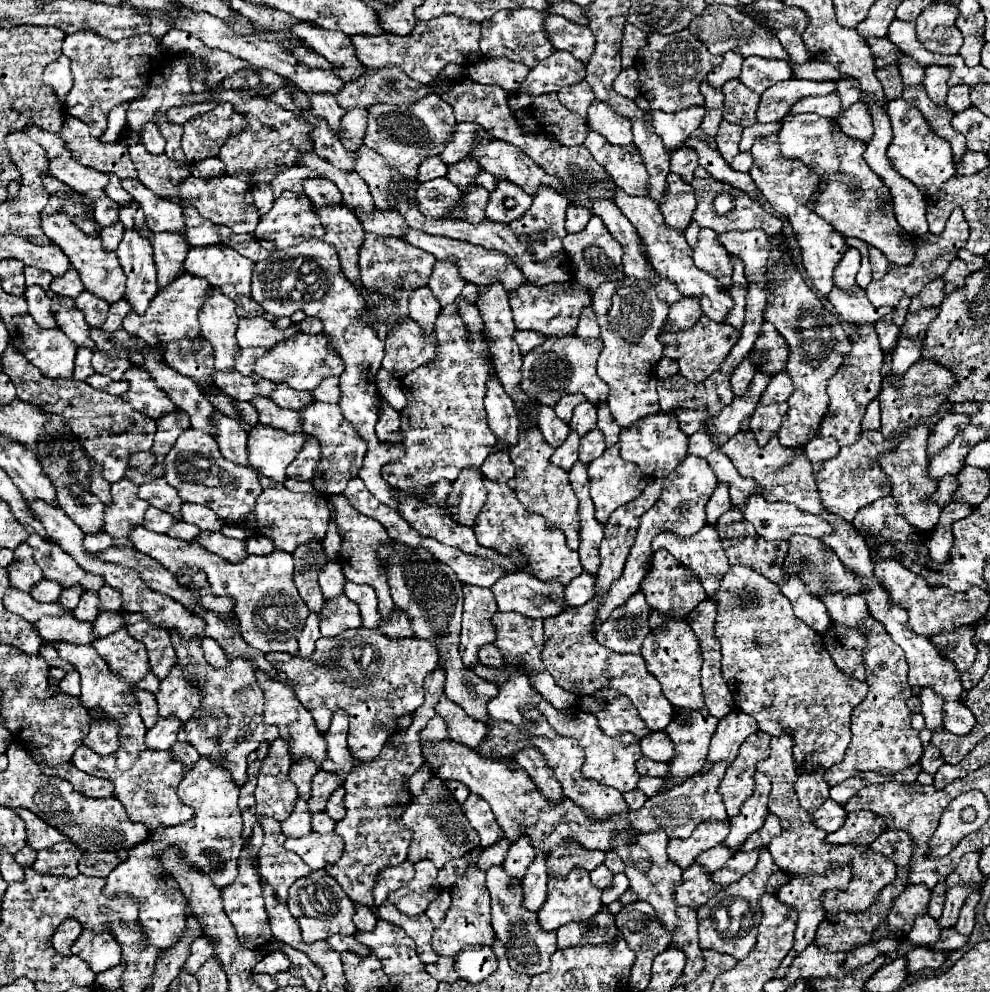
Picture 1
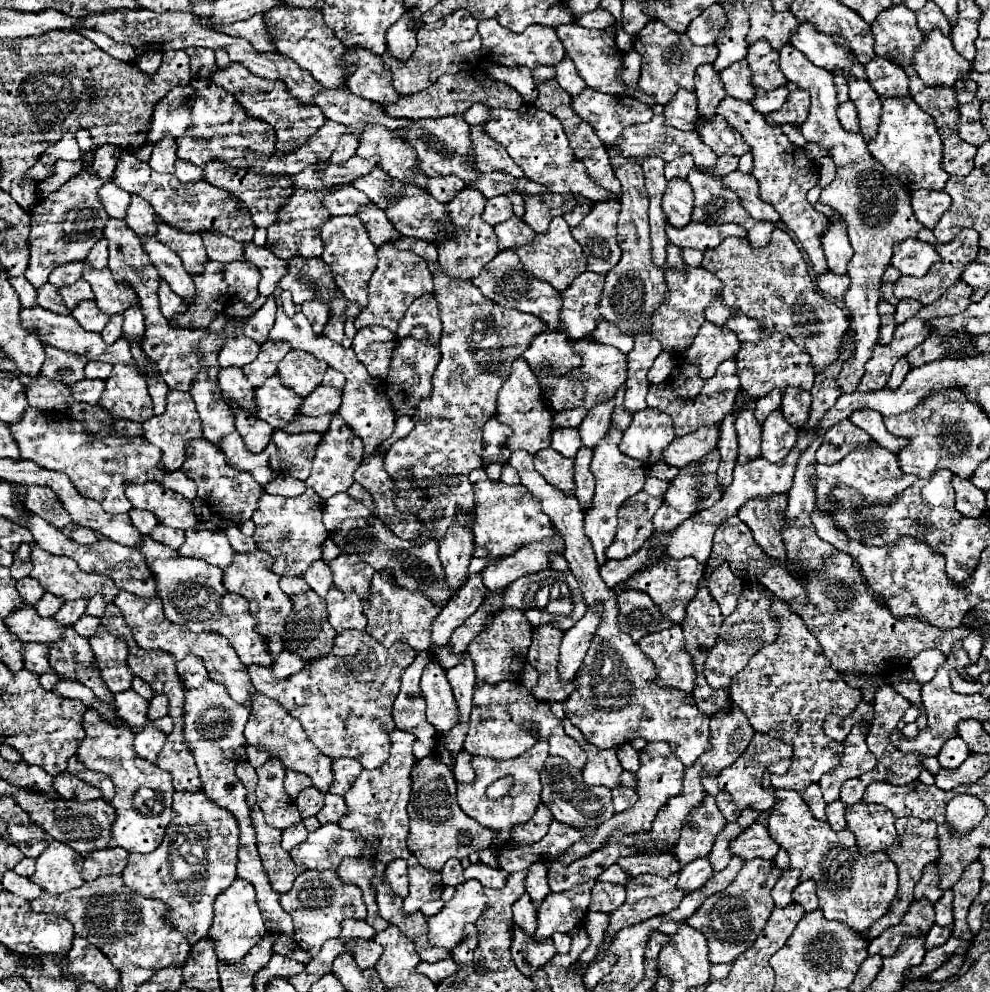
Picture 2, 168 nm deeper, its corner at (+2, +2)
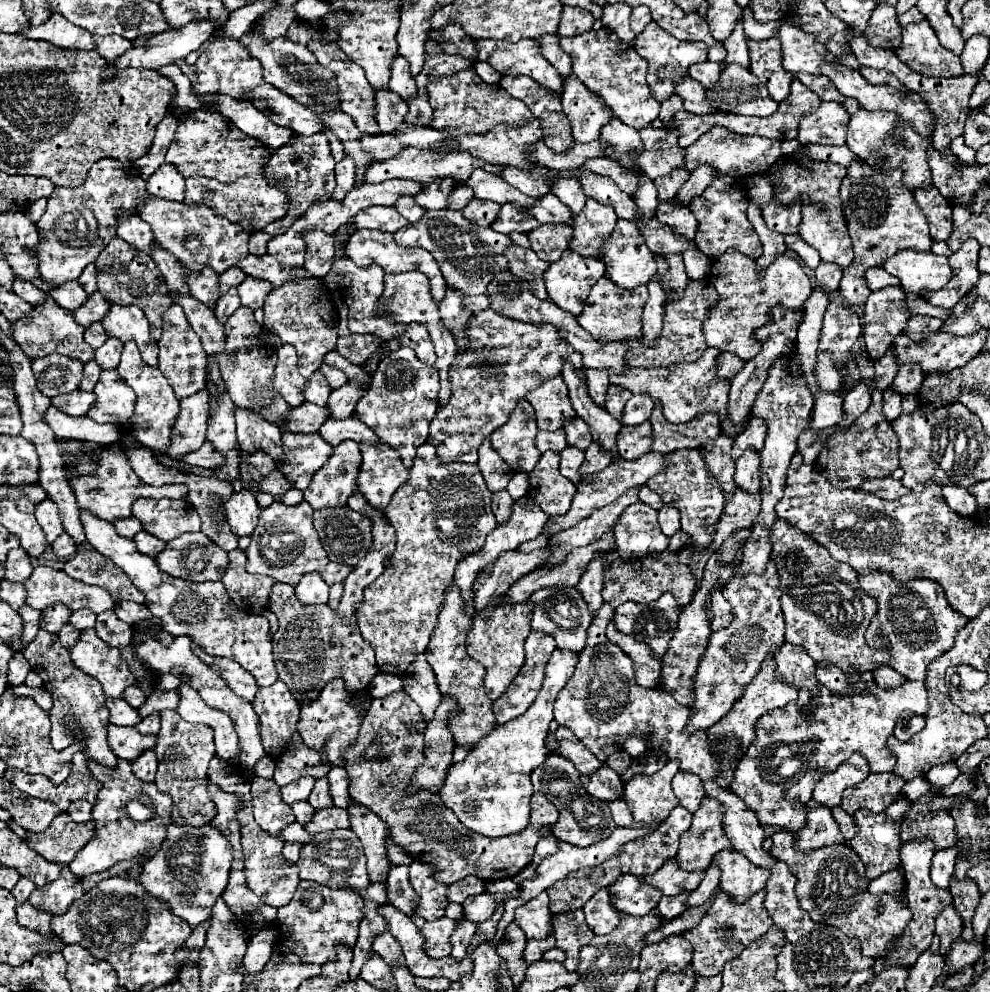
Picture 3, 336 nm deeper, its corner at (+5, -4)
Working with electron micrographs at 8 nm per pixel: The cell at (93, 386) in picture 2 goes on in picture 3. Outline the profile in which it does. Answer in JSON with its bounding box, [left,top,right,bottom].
[52,390,94,416]

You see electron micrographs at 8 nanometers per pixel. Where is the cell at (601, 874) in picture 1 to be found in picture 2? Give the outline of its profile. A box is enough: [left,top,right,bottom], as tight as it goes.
[597,864,629,884]

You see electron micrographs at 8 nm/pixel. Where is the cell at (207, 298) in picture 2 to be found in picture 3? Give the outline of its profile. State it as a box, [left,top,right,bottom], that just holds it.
[220,266,246,294]

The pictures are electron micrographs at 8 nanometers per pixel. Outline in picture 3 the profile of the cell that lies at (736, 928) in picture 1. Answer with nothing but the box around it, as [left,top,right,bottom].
[684,890,774,976]

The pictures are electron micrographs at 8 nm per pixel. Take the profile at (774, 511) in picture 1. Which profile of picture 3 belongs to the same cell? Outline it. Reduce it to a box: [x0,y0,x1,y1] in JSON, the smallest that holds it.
[858,572,968,682]

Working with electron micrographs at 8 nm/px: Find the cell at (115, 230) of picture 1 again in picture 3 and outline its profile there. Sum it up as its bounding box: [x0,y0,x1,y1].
[78,264,96,294]

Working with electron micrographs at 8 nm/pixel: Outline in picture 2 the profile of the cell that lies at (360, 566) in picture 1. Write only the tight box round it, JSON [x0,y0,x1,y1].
[323,492,369,532]

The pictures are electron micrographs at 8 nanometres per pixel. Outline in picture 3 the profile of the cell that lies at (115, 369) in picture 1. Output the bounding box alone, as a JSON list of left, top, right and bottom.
[80,360,100,390]

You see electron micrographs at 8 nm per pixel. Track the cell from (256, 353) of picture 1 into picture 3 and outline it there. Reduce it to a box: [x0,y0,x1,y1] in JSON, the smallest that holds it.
[274,344,306,408]

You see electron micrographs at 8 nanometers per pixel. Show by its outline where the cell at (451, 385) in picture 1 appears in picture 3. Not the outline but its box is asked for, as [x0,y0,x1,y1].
[428,310,586,464]

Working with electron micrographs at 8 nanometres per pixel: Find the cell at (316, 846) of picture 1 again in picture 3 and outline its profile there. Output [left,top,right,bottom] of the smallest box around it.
[296,830,370,892]

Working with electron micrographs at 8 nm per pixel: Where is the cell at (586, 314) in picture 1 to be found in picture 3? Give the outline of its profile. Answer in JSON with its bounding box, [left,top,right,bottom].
[626,278,720,368]

